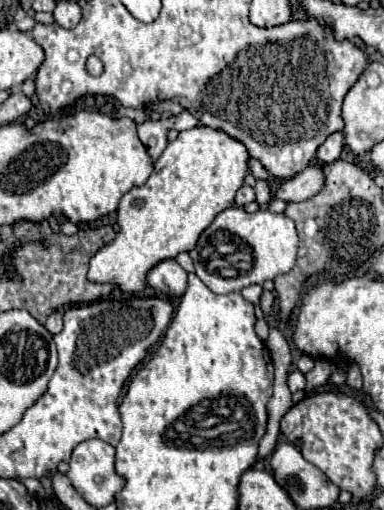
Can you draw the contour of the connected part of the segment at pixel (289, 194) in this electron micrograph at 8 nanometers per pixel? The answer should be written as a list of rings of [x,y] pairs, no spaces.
[[[314,163],[306,167],[302,173],[298,173],[292,179],[286,179],[280,183],[276,189],[276,197],[290,203],[290,201],[306,201],[314,197],[324,185],[324,175],[322,175],[322,165]]]

